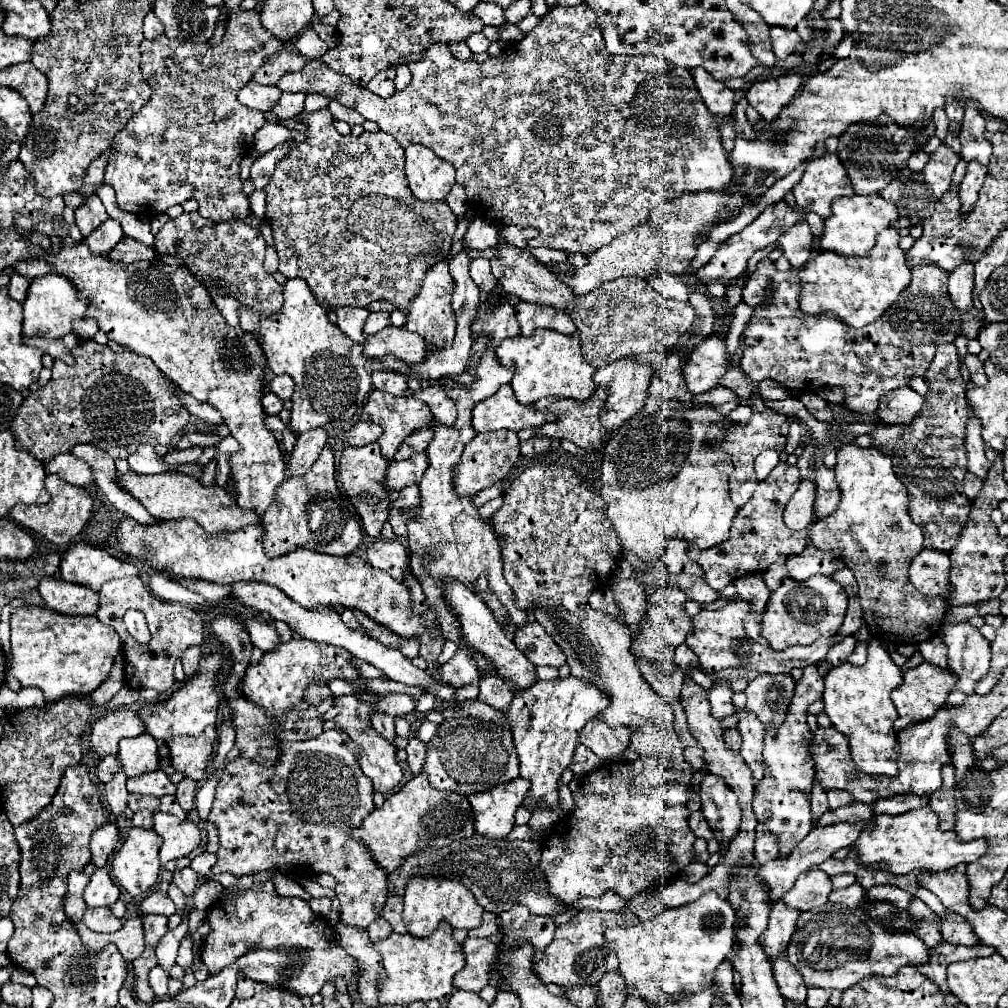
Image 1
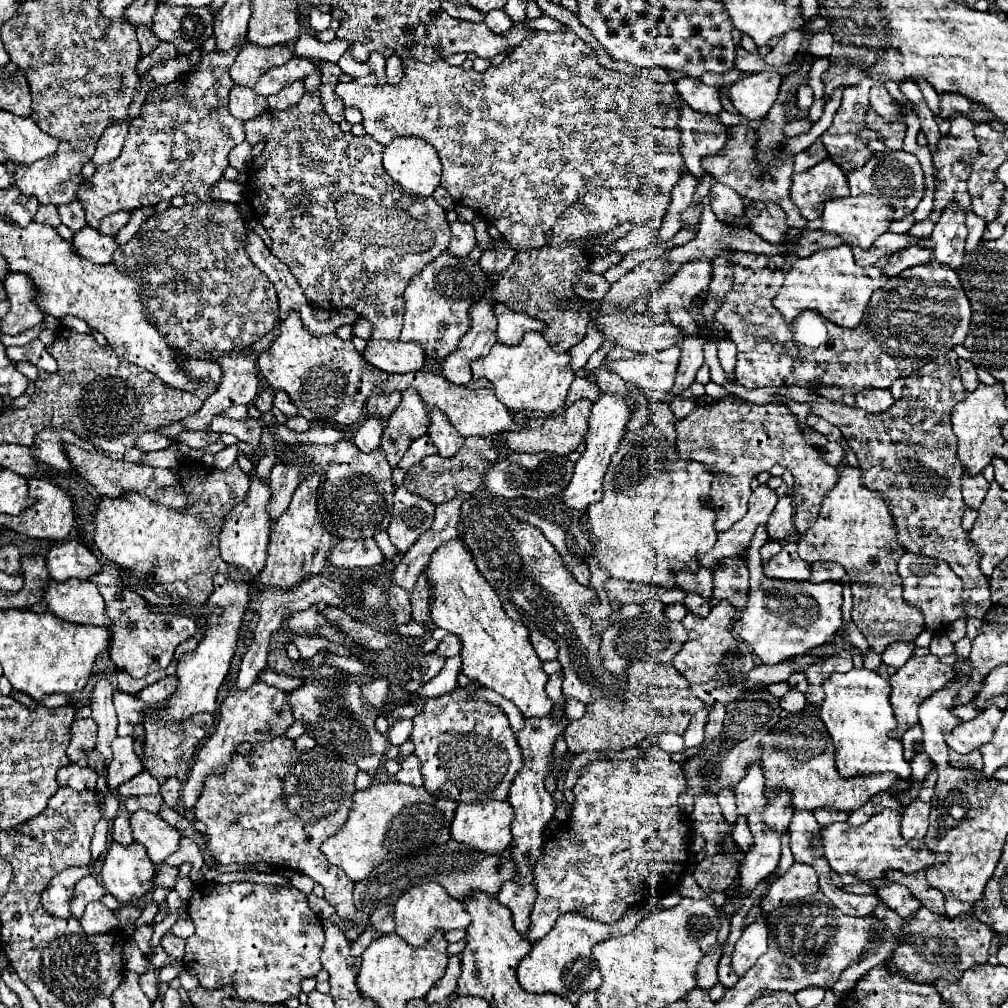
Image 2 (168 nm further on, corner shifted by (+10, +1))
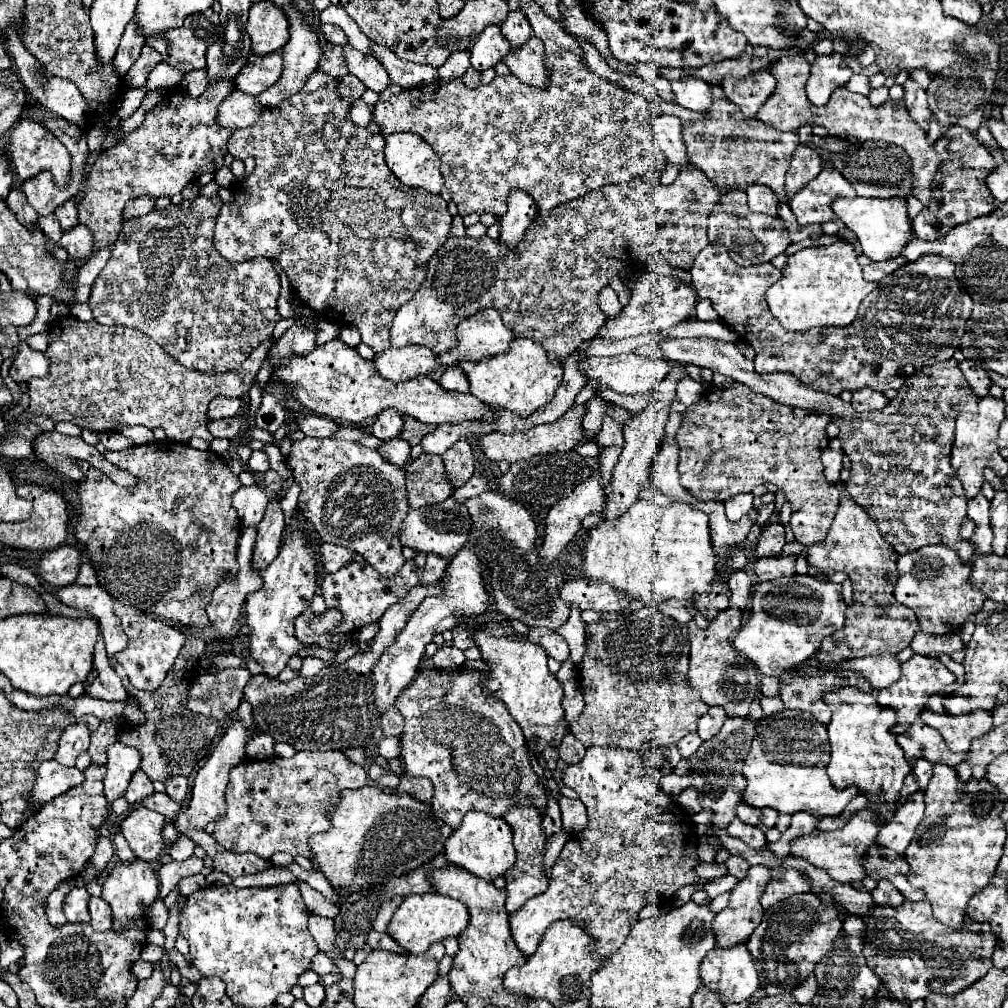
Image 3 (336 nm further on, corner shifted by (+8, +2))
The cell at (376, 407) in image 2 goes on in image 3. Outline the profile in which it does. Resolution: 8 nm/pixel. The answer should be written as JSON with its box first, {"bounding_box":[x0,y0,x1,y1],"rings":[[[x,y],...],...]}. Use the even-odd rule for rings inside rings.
{"bounding_box":[372,409,404,441],"rings":[[[388,409],[388,411],[382,411],[382,415],[376,417],[376,423],[372,427],[372,435],[378,437],[380,441],[388,441],[388,439],[400,437],[402,427],[404,427],[402,417],[396,411]]]}

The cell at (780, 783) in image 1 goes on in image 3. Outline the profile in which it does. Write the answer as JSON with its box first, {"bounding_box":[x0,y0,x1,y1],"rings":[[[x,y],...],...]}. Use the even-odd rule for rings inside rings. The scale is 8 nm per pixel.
{"bounding_box":[714,865,772,947],"rings":[[[756,865],[750,867],[746,879],[738,881],[738,885],[732,889],[732,897],[726,909],[722,909],[716,917],[714,917],[714,935],[718,939],[718,947],[734,947],[734,943],[746,943],[746,939],[752,935],[752,931],[758,927],[758,923],[762,921],[764,909],[760,905],[760,897],[766,889],[766,883],[770,881],[772,873],[768,867],[764,865]]]}

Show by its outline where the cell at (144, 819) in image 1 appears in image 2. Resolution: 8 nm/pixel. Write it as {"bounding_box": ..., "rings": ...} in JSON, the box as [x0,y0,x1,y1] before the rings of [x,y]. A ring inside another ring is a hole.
{"bounding_box":[112,812,132,844],"rings":[[[122,812],[120,816],[116,816],[114,824],[112,824],[112,840],[120,842],[120,844],[130,844],[132,840],[132,830],[130,830],[130,814]]]}

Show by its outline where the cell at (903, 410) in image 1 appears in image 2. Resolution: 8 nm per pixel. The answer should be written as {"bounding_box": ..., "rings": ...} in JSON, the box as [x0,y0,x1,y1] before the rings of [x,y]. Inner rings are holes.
{"bounding_box":[856,388,894,414],"rings":[[[874,388],[874,390],[862,390],[858,392],[856,396],[856,406],[870,412],[870,414],[882,414],[886,412],[892,404],[894,404],[894,396],[890,394],[890,390],[880,390],[880,388]]]}

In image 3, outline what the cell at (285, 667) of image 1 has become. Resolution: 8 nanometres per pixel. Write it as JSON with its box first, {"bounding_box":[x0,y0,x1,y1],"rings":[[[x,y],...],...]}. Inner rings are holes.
{"bounding_box":[170,721,258,861],"rings":[[[240,721],[232,723],[232,727],[226,731],[226,735],[220,739],[220,743],[214,747],[214,751],[210,753],[210,757],[206,759],[204,767],[200,767],[200,771],[194,777],[194,787],[192,787],[192,797],[190,803],[186,807],[186,811],[180,811],[176,817],[176,829],[178,829],[178,837],[176,841],[170,845],[170,857],[174,861],[186,861],[192,853],[196,843],[186,835],[186,831],[190,829],[206,829],[208,823],[222,819],[222,815],[226,813],[226,803],[224,803],[224,791],[226,791],[226,783],[228,783],[228,773],[232,767],[236,767],[238,763],[242,763],[246,759],[246,743],[258,735],[258,729],[248,731]]]}

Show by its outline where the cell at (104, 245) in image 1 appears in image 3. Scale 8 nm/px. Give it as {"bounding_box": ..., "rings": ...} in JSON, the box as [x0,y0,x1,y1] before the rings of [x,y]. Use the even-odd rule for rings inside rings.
{"bounding_box":[124,195,156,219],"rings":[[[144,195],[144,197],[138,197],[138,199],[132,199],[130,203],[126,203],[124,207],[124,219],[132,219],[132,217],[142,217],[150,211],[154,211],[156,207],[156,201],[150,199],[150,195]]]}

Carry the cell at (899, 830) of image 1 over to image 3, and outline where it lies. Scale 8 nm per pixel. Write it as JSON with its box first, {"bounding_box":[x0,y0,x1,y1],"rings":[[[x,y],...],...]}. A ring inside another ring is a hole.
{"bounding_box":[790,809,880,883],"rings":[[[862,809],[862,811],[852,813],[850,821],[842,829],[836,829],[836,831],[814,829],[810,835],[802,835],[802,837],[792,839],[792,843],[790,843],[792,845],[790,847],[790,855],[804,857],[814,867],[824,869],[834,881],[842,881],[842,883],[846,881],[846,883],[850,883],[850,881],[856,881],[856,879],[864,879],[866,871],[862,869],[860,861],[866,855],[868,847],[874,845],[878,829],[880,829],[880,823],[874,823],[872,815],[870,813],[864,815],[864,809]]]}

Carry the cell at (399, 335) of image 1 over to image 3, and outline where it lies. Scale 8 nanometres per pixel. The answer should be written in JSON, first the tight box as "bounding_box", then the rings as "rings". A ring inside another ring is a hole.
{"bounding_box":[374,345,438,383],"rings":[[[406,345],[406,347],[388,347],[376,355],[374,365],[378,373],[394,383],[404,383],[418,375],[430,375],[436,367],[438,357],[428,347]]]}

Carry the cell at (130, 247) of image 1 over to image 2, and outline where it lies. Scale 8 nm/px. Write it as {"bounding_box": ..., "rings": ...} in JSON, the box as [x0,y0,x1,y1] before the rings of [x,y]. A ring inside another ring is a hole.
{"bounding_box":[72,226,120,264],"rings":[[[86,226],[80,232],[76,232],[72,242],[76,246],[76,252],[82,258],[86,258],[86,260],[90,260],[94,264],[108,264],[108,262],[112,262],[114,252],[120,248],[116,238],[100,236],[100,232],[96,232],[90,226]]]}

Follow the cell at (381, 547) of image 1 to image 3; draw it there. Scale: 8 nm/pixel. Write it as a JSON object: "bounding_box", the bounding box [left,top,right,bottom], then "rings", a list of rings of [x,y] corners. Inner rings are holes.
{"bounding_box":[320,543,352,573],"rings":[[[322,543],[320,547],[320,563],[324,565],[326,573],[334,573],[340,567],[344,567],[352,557],[352,551],[340,545],[332,545],[332,543]]]}

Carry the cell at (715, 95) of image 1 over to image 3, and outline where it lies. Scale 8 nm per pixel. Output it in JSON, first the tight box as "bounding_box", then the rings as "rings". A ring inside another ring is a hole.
{"bounding_box":[672,79,714,111],"rings":[[[702,79],[696,81],[674,81],[672,83],[672,93],[674,93],[674,103],[688,111],[708,111],[710,103],[714,101],[710,93],[710,85]]]}

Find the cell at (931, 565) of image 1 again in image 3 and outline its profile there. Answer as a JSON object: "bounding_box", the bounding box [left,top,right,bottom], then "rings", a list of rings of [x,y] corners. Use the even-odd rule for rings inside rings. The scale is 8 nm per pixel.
{"bounding_box":[894,545,986,635],"rings":[[[946,545],[920,547],[918,551],[898,557],[898,581],[894,587],[894,597],[898,603],[910,607],[924,633],[944,635],[956,633],[960,625],[974,613],[982,609],[986,595],[970,583],[972,567],[958,559],[958,553]]]}

